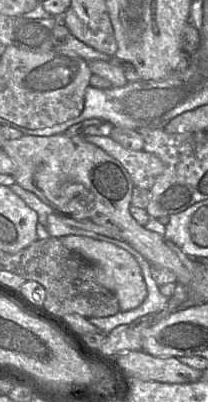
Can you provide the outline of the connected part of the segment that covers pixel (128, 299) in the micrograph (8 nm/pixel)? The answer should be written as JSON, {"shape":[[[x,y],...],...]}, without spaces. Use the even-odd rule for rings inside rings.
{"shape":[[[73,234],[59,238],[64,246],[93,265],[97,282],[116,295],[120,311],[135,309],[144,302],[147,297],[147,286],[138,262],[129,252],[112,243],[82,235]]]}

